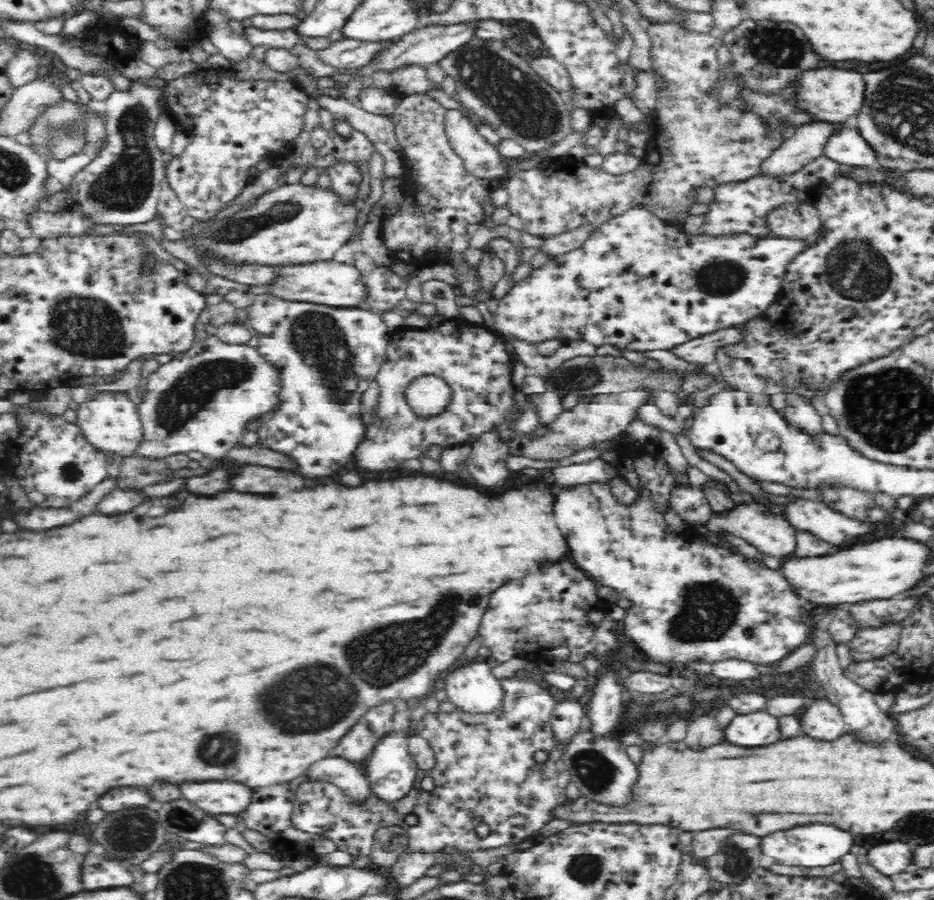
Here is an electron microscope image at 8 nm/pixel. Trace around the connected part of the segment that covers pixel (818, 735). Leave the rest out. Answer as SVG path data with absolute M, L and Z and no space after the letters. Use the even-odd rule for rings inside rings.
M824 697L809 700L798 716L802 724L800 730L814 740L832 742L834 738L846 734L846 725L839 708Z

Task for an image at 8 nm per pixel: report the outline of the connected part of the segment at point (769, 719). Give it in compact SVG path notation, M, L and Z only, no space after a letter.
M767 712L736 714L724 728L724 736L738 746L764 746L780 740L778 722Z

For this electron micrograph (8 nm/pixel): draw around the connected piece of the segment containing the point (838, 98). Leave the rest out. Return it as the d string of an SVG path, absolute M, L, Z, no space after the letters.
M818 68L818 70L806 70L802 74L802 90L798 102L818 121L828 124L844 123L850 116L860 114L865 101L864 92L866 92L864 74L842 68Z

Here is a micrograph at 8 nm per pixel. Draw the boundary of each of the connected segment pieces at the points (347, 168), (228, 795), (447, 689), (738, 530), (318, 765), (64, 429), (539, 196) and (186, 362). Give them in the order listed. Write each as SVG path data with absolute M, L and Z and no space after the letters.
M336 159L326 167L326 172L330 177L332 189L337 190L344 201L356 198L356 192L363 177L355 163Z
M228 780L180 782L178 788L183 799L189 800L198 809L212 815L236 816L248 806L251 799L250 788Z
M470 662L449 670L439 685L440 696L470 713L487 713L503 699L499 680L484 662Z
M734 504L731 509L720 512L711 511L706 524L709 534L720 530L732 533L754 545L761 553L778 558L793 554L795 549L795 532L797 531L781 514L774 513L766 504Z
M327 755L318 762L313 762L298 779L301 782L311 779L330 781L333 786L340 787L346 795L362 802L361 799L370 792L370 783L368 777L364 775L365 771L360 762Z
M19 406L20 434L10 444L16 444L18 464L14 466L16 480L28 498L42 508L68 506L88 494L98 482L108 476L108 458L104 451L92 445L78 423L68 422L62 414L50 414L34 408L34 412Z
M678 21L651 23L646 31L651 40L651 59L656 69L668 83L664 92L658 93L654 108L654 135L645 150L639 170L612 176L601 167L588 168L579 160L564 160L560 168L537 168L512 172L504 179L503 186L508 191L510 200L507 206L511 214L522 220L523 229L534 236L547 238L575 229L580 225L594 225L598 228L607 220L626 212L638 203L646 205L654 215L668 224L680 226L688 216L688 208L694 201L690 194L703 187L714 188L718 184L740 182L759 174L759 164L772 154L784 140L784 131L766 131L761 118L750 113L742 104L735 102L728 108L719 107L710 90L718 80L718 59L716 52L722 46L723 39L718 32L694 31Z
M216 336L195 341L190 350L160 364L146 382L146 392L138 404L144 440L136 455L165 458L178 453L202 452L212 460L220 460L230 453L246 432L246 426L265 413L276 410L281 401L282 373L280 367L263 356L256 346L229 344Z

